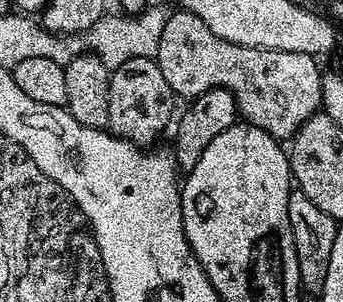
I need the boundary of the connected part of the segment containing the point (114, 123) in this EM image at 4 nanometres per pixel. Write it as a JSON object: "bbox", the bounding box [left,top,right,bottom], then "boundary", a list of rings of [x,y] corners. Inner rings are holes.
{"bbox":[108,58,175,147],"boundary":[[[132,58],[110,72],[108,83],[108,130],[140,147],[150,146],[172,122],[175,96],[154,58]]]}

